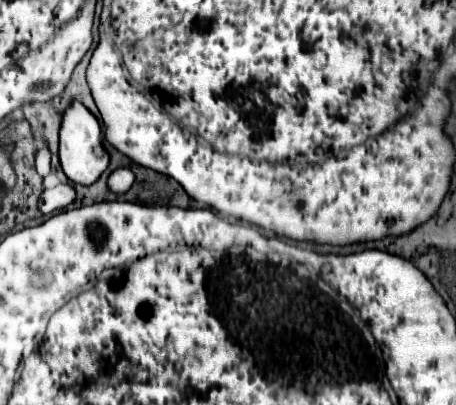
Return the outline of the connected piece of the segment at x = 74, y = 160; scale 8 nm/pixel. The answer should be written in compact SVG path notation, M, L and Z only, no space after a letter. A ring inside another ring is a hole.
M72 101L64 109L62 123L60 123L60 163L64 173L74 183L92 185L108 167L108 153L104 151L100 137L102 137L102 131L100 131L98 119L80 101Z

